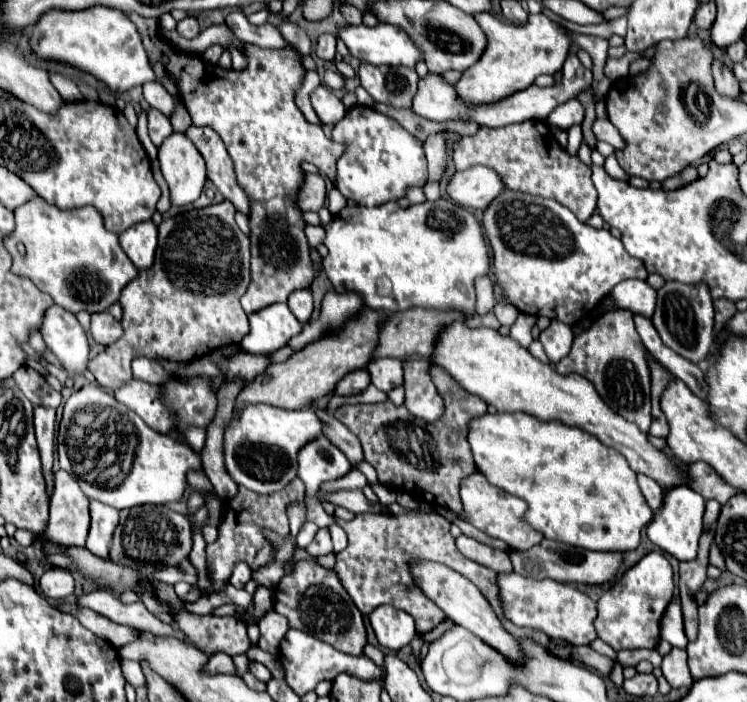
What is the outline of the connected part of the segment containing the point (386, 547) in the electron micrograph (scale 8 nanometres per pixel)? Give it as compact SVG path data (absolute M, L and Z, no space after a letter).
M358 513L354 521L344 521L335 518L337 525L342 527L348 535L348 547L338 553L338 561L334 571L342 579L342 585L354 599L356 607L368 615L378 605L394 605L416 621L418 633L430 633L438 623L442 623L446 617L442 611L424 595L424 591L414 583L414 577L410 573L410 565L416 561L434 561L444 563L456 573L470 579L498 615L505 629L516 638L529 638L544 648L549 647L547 635L536 629L516 627L502 615L502 606L498 599L498 585L494 583L496 571L486 569L470 559L466 559L454 545L454 537L450 535L450 523L442 519L436 513L402 513L402 515L388 515L388 513Z

